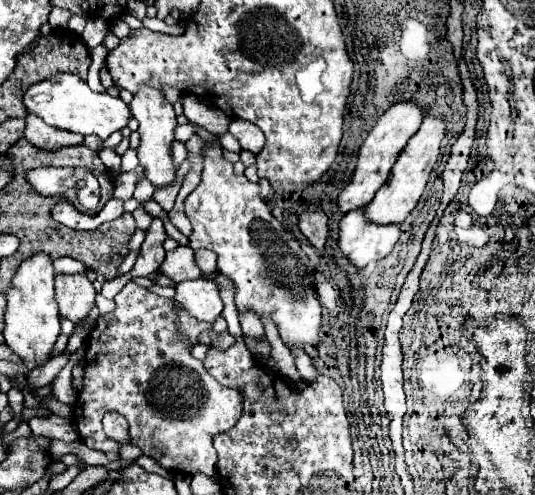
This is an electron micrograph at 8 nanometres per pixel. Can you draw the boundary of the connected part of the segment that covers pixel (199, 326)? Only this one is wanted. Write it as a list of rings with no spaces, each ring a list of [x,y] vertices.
[[[179,310],[179,320],[181,320],[181,328],[183,328],[183,332],[189,336],[189,342],[191,342],[191,344],[197,344],[197,336],[199,336],[203,330],[213,330],[211,324],[195,320],[195,318],[189,316],[185,310]]]

